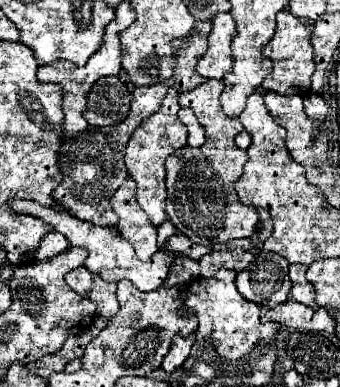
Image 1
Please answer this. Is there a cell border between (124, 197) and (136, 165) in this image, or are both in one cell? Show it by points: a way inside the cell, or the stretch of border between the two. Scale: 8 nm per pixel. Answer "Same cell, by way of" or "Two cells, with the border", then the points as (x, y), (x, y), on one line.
Two cells, with the border (128, 175), (136, 183), (135, 195), (138, 204), (150, 217), (151, 223), (157, 229)

